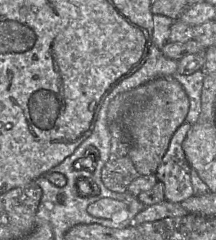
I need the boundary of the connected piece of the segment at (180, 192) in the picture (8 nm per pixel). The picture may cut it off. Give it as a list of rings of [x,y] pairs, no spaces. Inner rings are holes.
[[[184,122],[176,130],[155,173],[158,181],[164,184],[165,200],[173,203],[181,203],[194,196],[191,166],[183,150],[183,141],[191,126]]]

